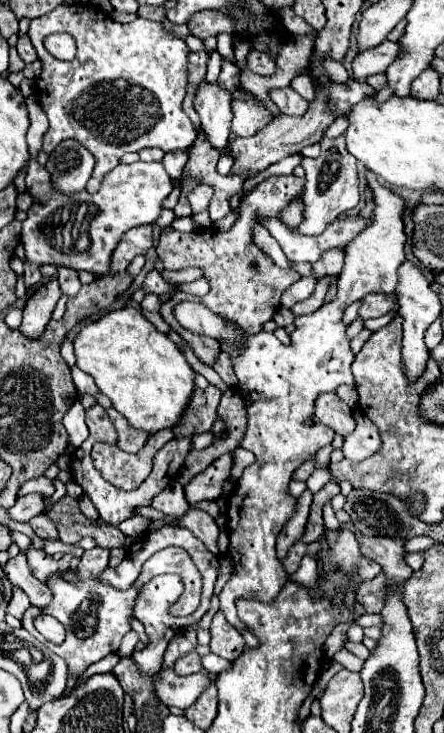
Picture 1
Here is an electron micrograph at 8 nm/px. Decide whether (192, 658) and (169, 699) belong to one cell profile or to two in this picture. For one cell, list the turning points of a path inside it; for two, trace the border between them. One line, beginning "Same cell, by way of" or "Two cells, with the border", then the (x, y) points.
Two cells, with the border (172, 667), (174, 672), (180, 676), (198, 673), (203, 667)

